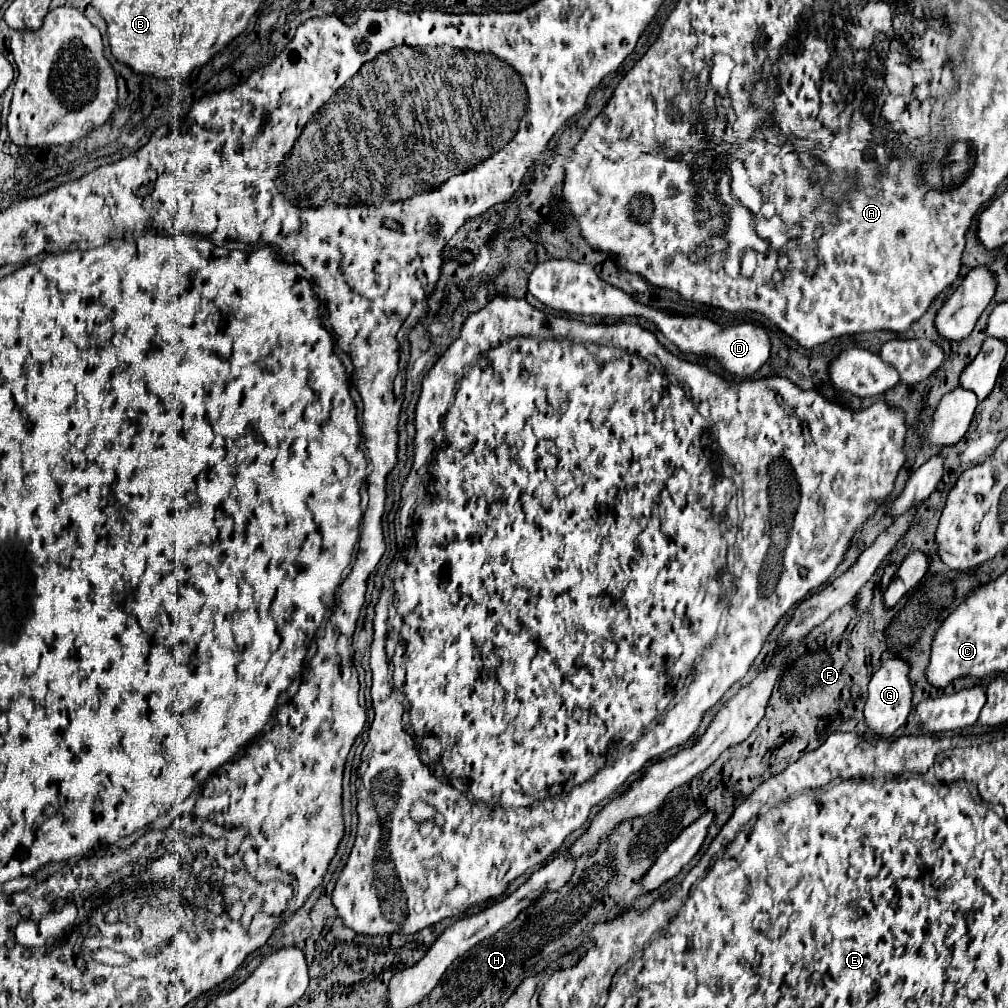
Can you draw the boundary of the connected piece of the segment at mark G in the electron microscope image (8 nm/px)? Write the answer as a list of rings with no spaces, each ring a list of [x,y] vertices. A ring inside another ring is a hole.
[[[903,659],[885,661],[869,681],[869,697],[865,703],[867,725],[881,735],[893,735],[907,719],[911,707],[911,685],[909,685],[909,663]]]

